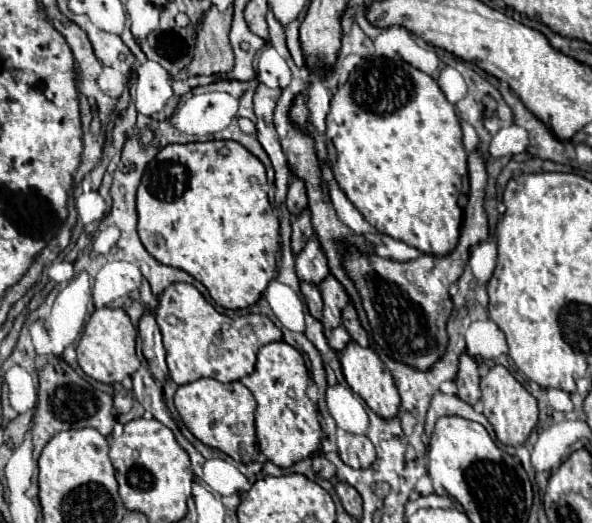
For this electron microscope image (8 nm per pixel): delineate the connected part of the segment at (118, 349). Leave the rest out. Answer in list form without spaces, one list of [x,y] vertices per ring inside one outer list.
[[[96,308],[84,326],[76,354],[80,368],[98,382],[116,384],[126,376],[132,376],[140,366],[140,360],[136,356],[136,328],[132,326],[128,314],[122,308]]]

